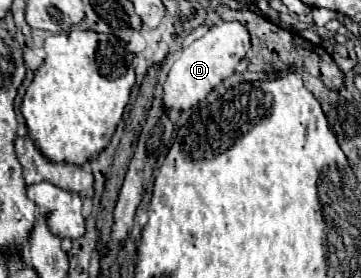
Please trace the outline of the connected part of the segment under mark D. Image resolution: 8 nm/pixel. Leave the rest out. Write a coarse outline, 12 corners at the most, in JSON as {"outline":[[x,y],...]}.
{"outline":[[219,22],[189,44],[161,104],[189,110],[231,76],[251,48],[247,28]]}

